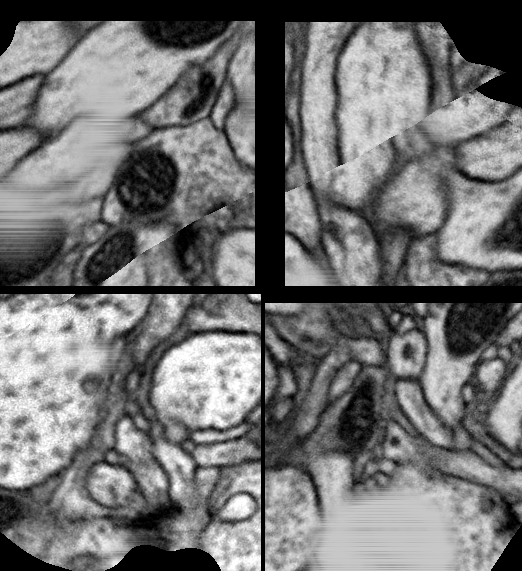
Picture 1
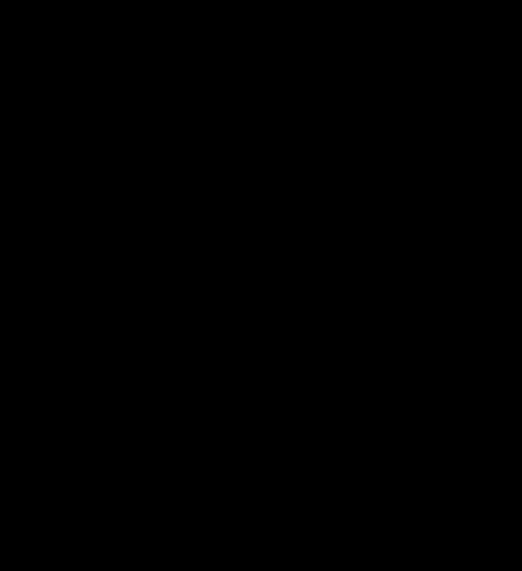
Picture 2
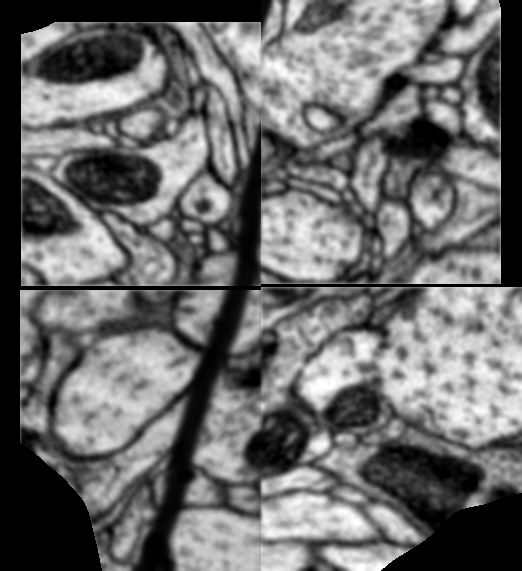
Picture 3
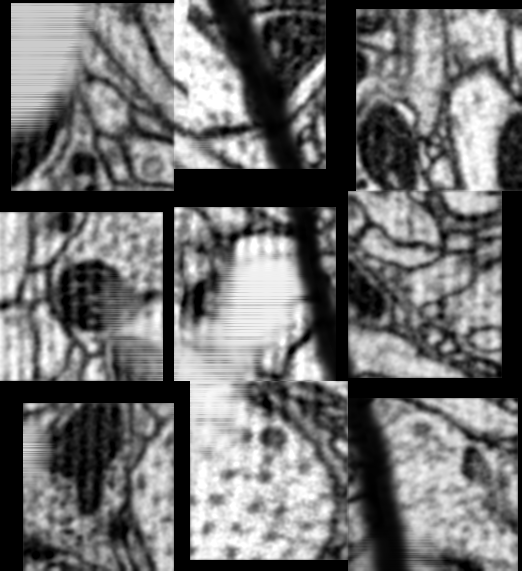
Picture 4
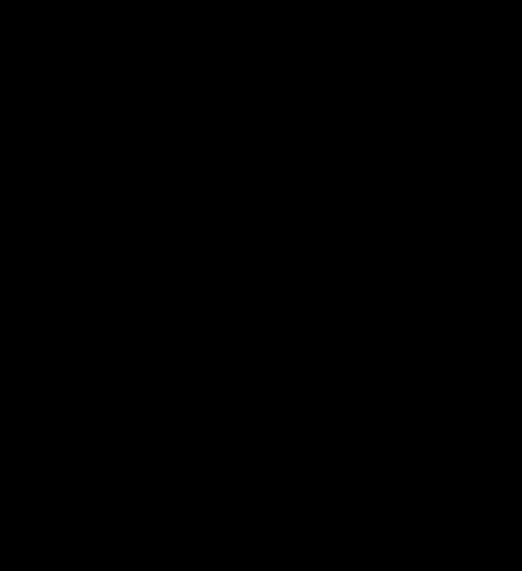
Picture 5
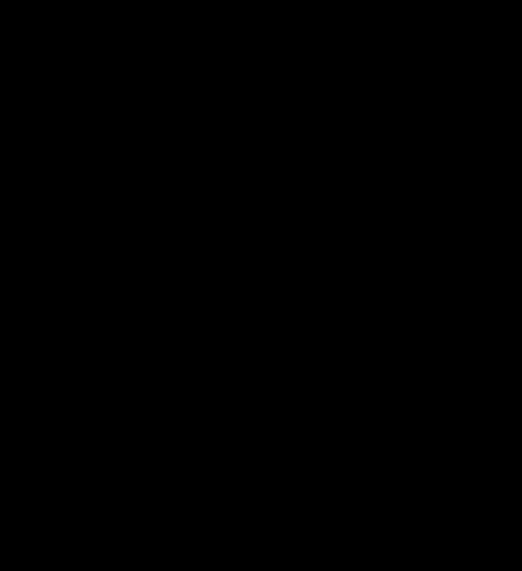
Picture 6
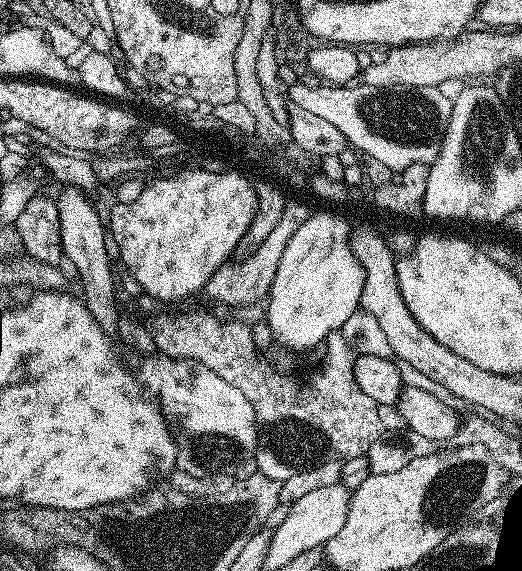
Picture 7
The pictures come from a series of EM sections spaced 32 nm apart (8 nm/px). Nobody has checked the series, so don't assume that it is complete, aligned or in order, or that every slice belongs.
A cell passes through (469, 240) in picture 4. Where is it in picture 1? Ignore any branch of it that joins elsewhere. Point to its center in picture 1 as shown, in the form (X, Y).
(462, 440)

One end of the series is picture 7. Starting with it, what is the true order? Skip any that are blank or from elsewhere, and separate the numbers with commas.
7, 3, 1, 4

